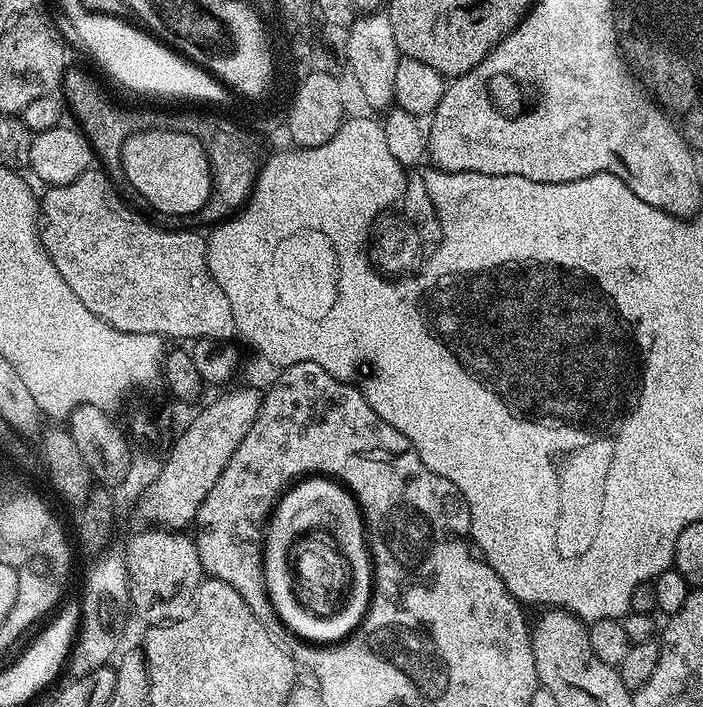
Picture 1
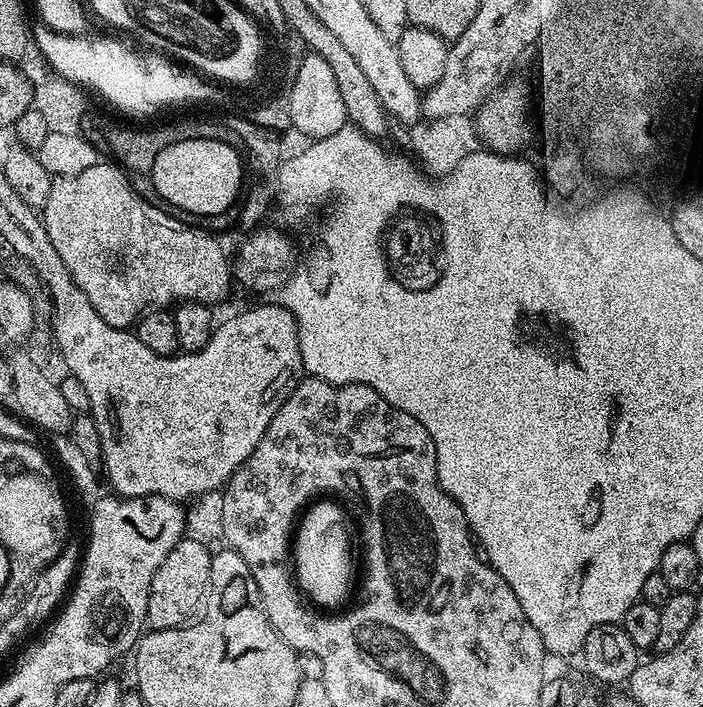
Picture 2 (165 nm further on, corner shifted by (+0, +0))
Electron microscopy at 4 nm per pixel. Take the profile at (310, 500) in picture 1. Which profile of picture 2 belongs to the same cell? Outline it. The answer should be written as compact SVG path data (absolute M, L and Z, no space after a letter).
M317 499L299 517L294 532L294 579L301 593L320 610L339 609L352 588L352 548L348 545L343 511L331 499Z

